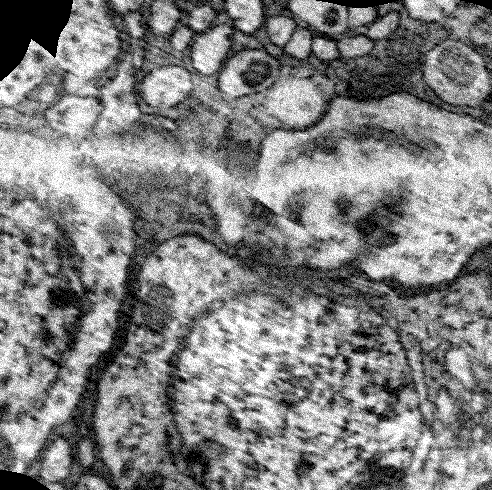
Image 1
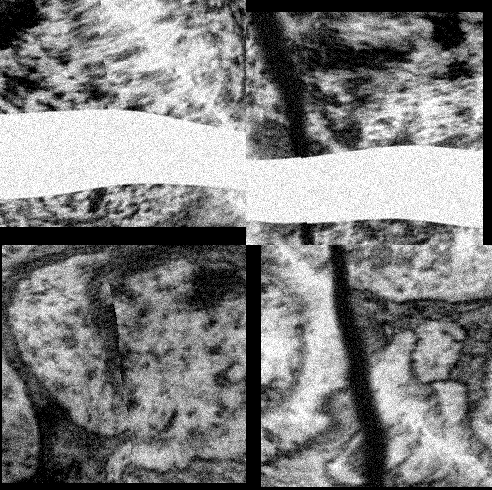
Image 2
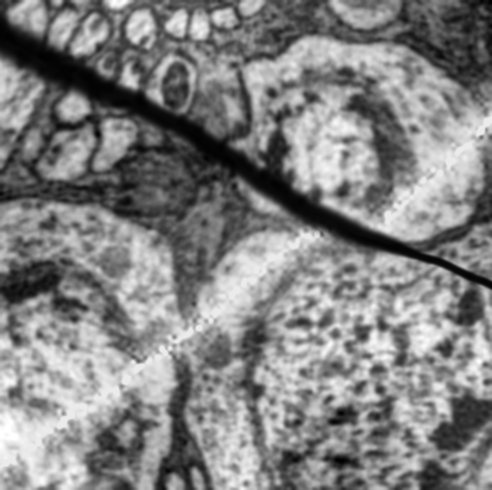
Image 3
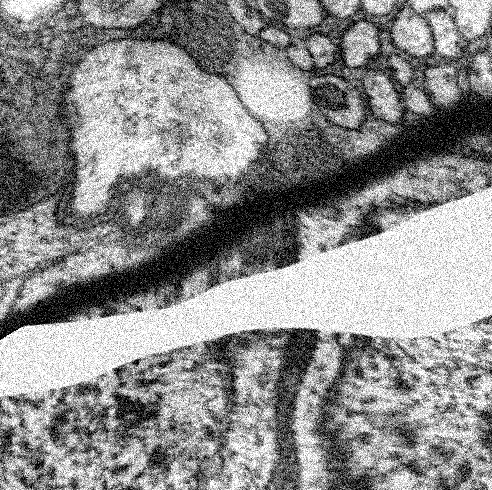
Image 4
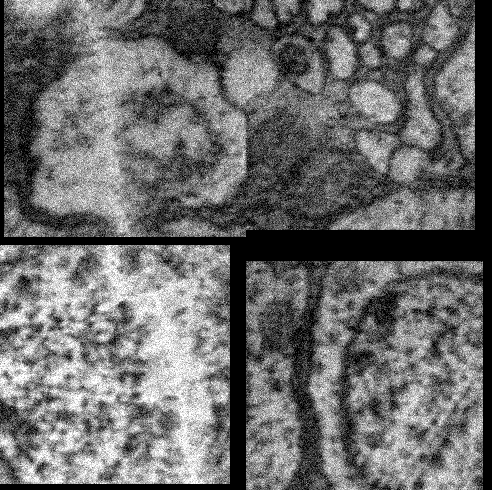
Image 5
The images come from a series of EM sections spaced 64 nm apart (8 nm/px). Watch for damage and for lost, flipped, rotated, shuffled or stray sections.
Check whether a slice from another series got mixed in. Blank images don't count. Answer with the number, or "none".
none

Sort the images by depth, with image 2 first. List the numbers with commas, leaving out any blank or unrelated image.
2, 3, 1, 5, 4

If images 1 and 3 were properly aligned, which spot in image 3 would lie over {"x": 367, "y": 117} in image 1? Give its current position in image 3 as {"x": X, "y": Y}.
{"x": 288, "y": 87}

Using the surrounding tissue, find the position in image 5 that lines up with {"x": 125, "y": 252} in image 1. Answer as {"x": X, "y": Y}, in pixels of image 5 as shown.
{"x": 330, "y": 291}

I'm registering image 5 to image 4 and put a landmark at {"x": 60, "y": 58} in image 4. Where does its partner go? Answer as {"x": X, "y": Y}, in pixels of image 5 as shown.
{"x": 58, "y": 65}

